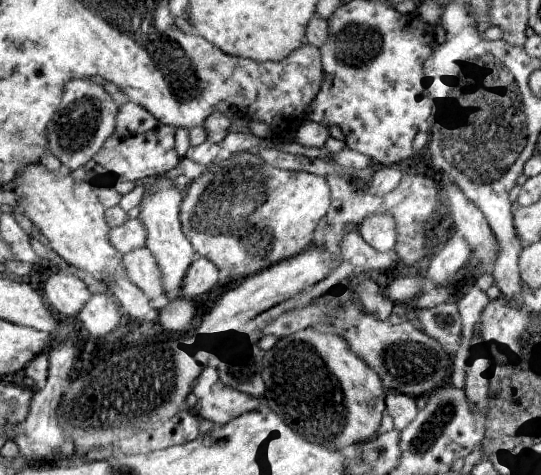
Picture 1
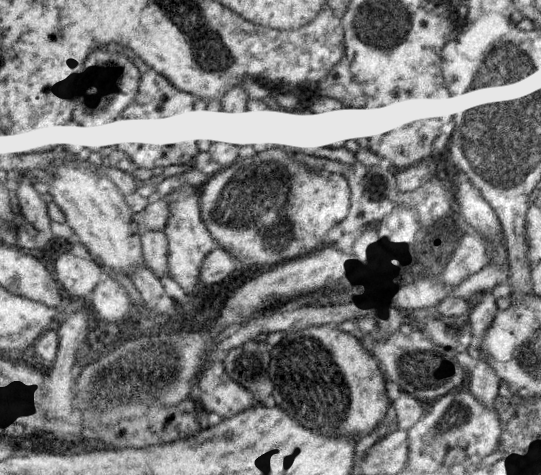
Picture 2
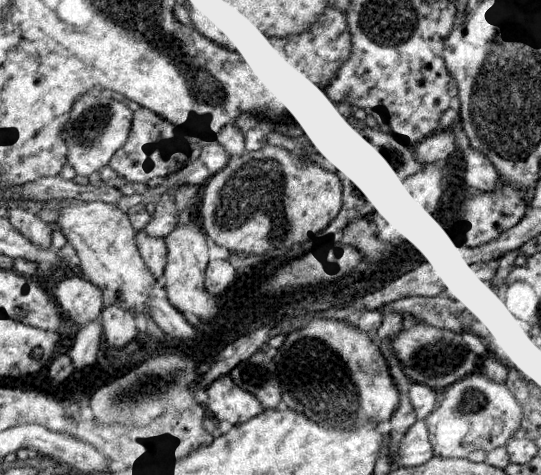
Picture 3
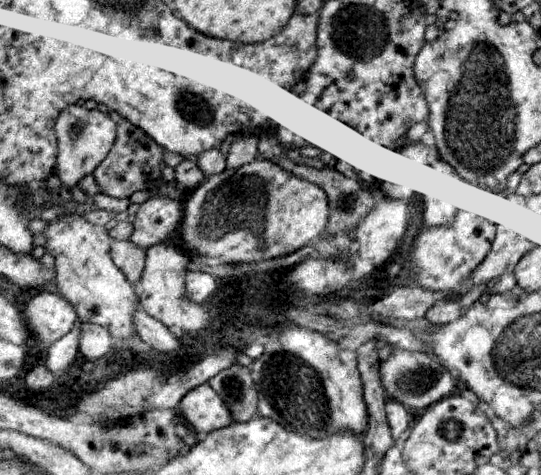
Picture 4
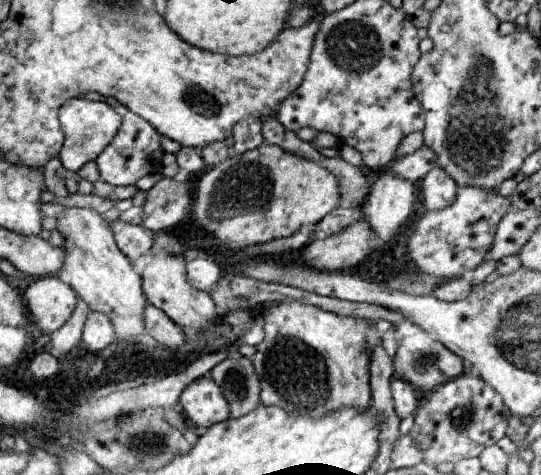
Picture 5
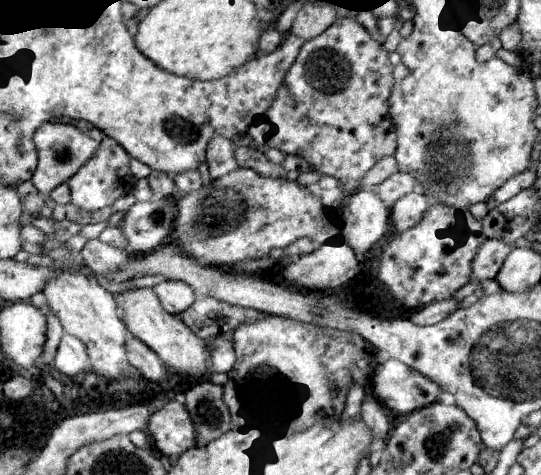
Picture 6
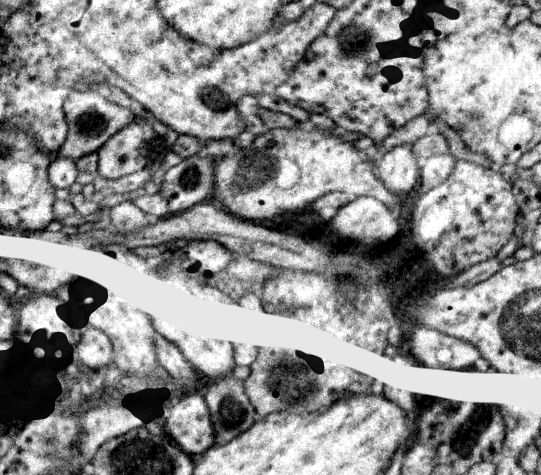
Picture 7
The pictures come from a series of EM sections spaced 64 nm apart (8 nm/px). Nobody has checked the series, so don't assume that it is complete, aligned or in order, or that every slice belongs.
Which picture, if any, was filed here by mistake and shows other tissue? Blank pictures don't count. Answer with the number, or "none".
none

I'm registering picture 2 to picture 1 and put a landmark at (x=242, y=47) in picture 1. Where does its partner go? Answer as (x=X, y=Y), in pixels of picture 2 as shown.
(x=267, y=15)

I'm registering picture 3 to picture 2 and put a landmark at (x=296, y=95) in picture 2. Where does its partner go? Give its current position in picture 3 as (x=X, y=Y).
(x=287, y=125)

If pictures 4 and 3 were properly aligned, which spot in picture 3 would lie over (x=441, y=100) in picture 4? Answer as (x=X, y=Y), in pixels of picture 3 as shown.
(x=469, y=86)

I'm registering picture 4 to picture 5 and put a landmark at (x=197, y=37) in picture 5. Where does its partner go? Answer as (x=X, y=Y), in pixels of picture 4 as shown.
(x=201, y=26)

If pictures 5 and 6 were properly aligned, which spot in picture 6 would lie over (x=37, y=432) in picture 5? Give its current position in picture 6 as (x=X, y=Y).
(x=9, y=455)

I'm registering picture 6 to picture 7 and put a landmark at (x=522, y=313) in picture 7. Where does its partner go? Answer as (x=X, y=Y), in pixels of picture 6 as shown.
(x=493, y=346)

